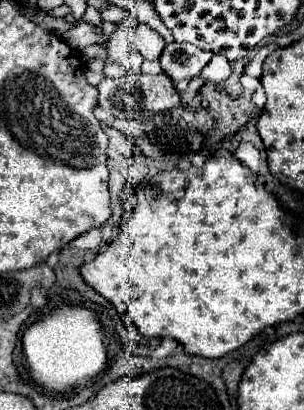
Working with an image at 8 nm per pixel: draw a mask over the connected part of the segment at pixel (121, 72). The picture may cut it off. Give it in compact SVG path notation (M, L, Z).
M105 60L105 76L111 76L111 78L121 78L121 76L125 76L127 74L127 70L119 64L119 62L115 62L115 60Z

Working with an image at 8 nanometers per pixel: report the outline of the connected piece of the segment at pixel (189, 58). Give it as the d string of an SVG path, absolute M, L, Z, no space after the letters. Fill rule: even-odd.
M171 42L161 52L161 68L173 80L179 78L195 78L201 74L203 66L211 60L213 52L205 52L193 44Z

